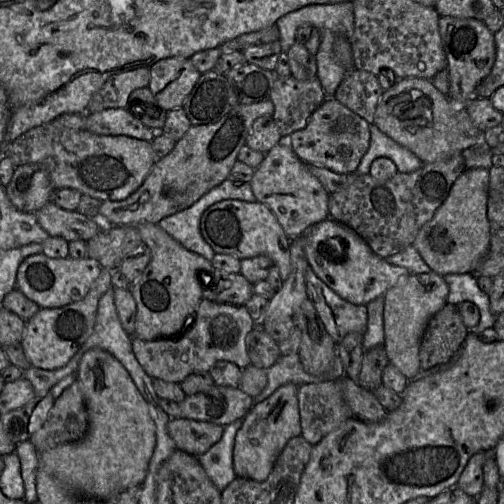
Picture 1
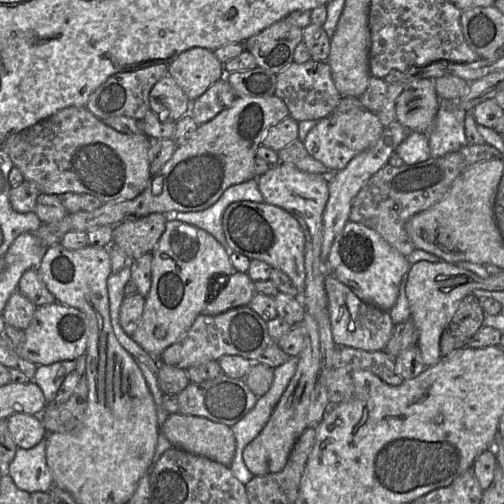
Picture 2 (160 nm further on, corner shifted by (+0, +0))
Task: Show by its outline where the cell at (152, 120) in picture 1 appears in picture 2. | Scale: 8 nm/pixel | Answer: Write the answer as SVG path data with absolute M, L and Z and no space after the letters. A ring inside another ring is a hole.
M170 75L153 86L149 97L150 109L161 121L178 121L190 113L191 102Z

